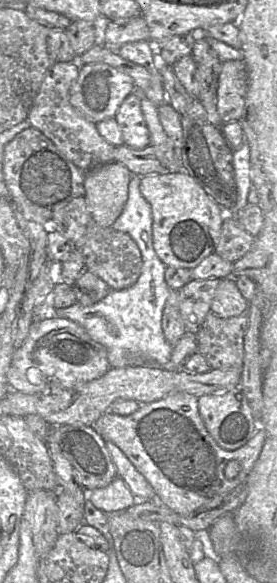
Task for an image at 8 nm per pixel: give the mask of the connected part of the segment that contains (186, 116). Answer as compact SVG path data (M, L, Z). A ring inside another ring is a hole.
M160 63L160 74L166 92L166 103L179 114L181 122L180 169L186 172L219 207L232 208L237 199L232 149L227 145L220 128L209 122L197 96L185 89L171 66Z

